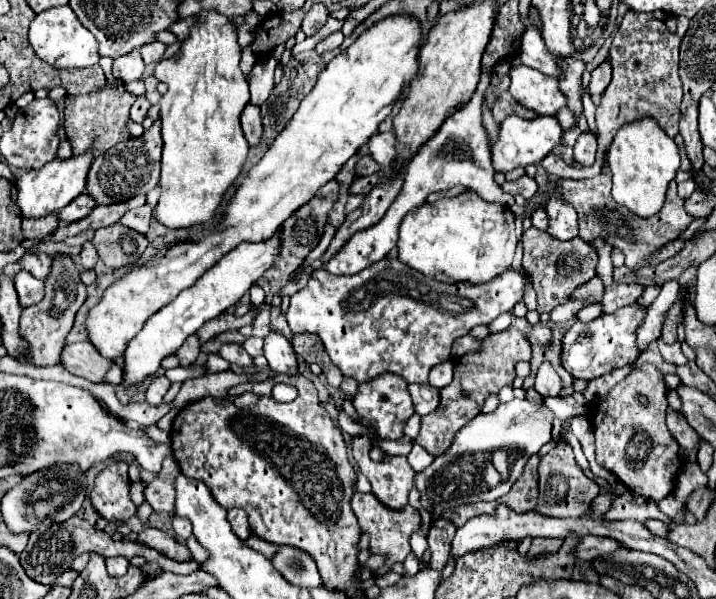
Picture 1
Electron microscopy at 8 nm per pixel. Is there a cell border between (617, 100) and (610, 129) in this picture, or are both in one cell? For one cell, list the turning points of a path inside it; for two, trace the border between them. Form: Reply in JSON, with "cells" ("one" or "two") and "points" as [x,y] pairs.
{"cells":"one","points":[[606,112]]}

